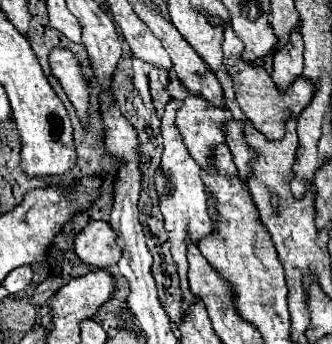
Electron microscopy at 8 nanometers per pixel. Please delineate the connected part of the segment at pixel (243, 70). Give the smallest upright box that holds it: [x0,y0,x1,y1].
[207,17,313,141]

